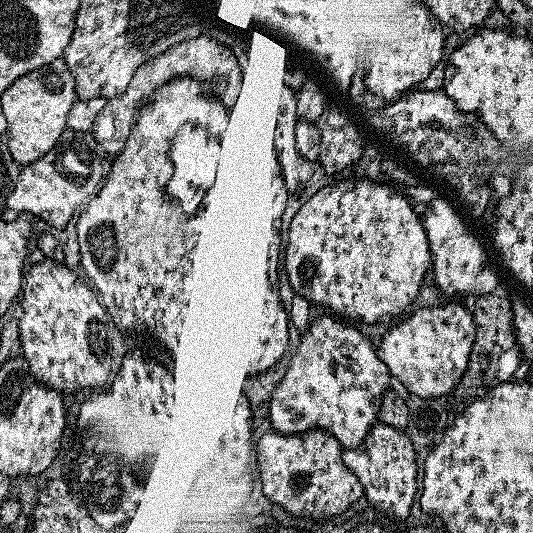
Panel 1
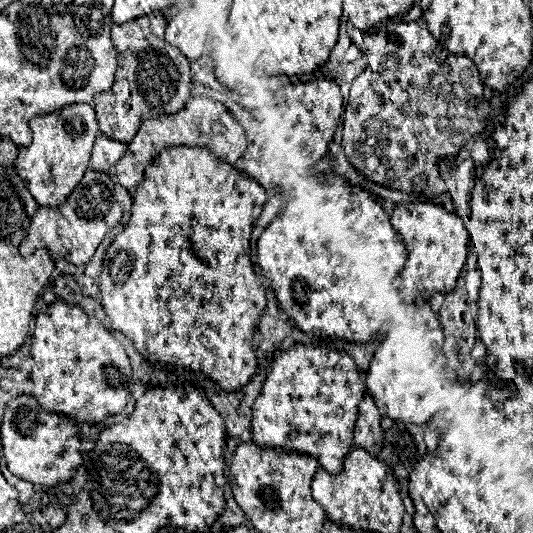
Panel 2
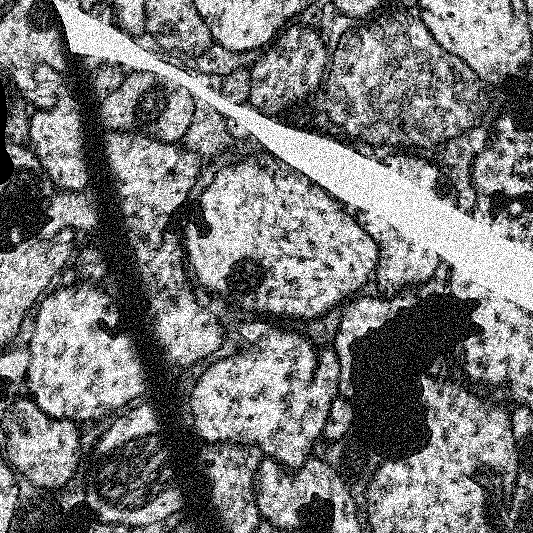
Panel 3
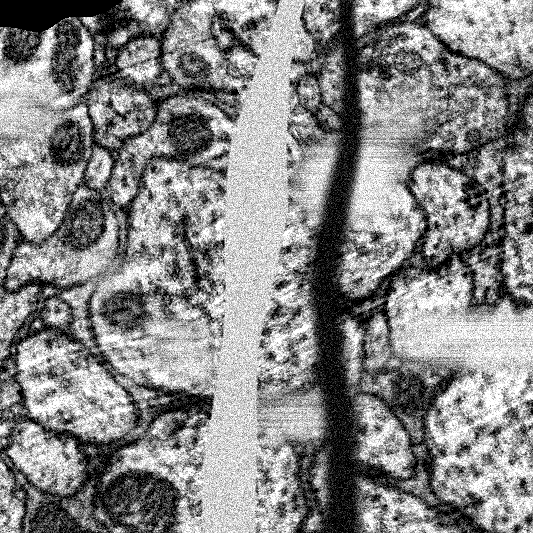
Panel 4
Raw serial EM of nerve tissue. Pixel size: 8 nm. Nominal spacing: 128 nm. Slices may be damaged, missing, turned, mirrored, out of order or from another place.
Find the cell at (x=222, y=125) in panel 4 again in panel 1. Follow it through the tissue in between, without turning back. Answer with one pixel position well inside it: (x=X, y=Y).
(x=116, y=121)

